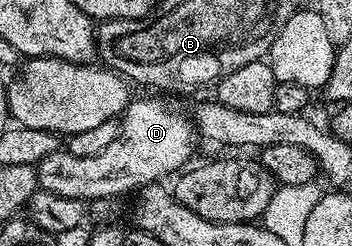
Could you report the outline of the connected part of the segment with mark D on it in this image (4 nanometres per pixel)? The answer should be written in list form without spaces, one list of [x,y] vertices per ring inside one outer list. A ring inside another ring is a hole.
[[[136,98],[125,108],[119,121],[118,138],[98,154],[79,156],[61,150],[42,158],[42,162],[35,165],[39,187],[46,192],[85,202],[108,200],[111,196],[135,193],[147,184],[163,181],[163,176],[171,177],[189,163],[187,160],[192,156],[192,143],[198,140],[198,132],[189,117],[187,120],[170,105],[160,100]]]

